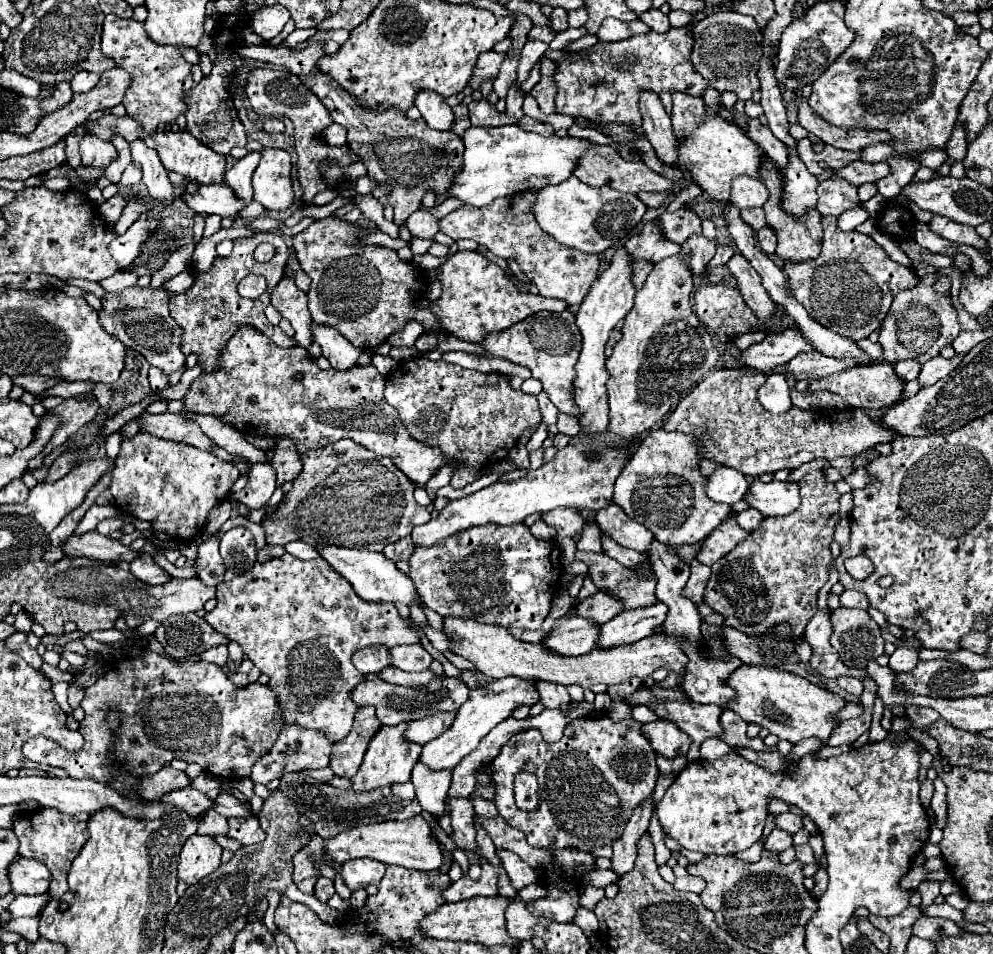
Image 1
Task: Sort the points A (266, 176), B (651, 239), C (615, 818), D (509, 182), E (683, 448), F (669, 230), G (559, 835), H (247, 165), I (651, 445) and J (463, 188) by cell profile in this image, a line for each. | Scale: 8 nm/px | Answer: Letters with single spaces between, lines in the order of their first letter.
A
B
C G
D J
E I
F
H

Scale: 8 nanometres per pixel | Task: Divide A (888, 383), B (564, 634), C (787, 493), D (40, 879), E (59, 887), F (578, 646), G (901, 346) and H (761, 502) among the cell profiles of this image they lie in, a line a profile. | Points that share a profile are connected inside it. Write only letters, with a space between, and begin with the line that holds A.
A
B F
C H
D
E
G

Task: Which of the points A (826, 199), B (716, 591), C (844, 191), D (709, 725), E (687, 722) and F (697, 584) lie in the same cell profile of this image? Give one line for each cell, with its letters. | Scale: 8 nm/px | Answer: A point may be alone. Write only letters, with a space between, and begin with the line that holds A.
A C
B
D E
F

